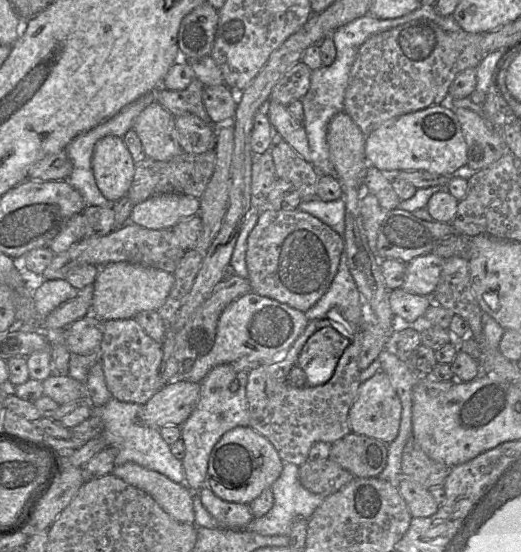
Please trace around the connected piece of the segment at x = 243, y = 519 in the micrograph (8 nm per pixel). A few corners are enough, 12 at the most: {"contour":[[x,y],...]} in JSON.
{"contour":[[207,484],[198,492],[218,528],[244,530],[249,505],[222,500]]}

